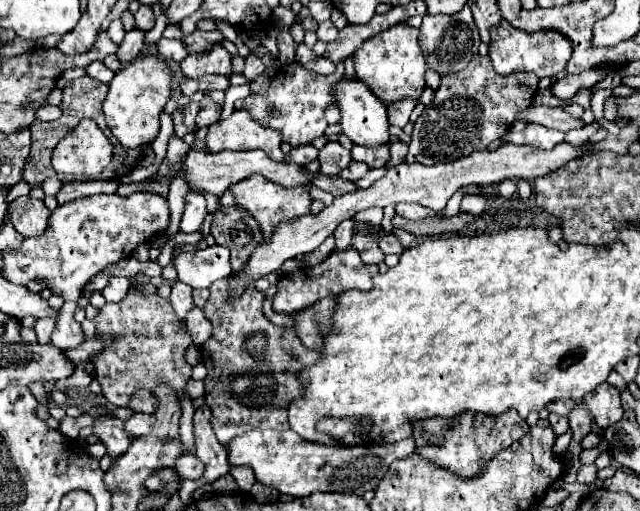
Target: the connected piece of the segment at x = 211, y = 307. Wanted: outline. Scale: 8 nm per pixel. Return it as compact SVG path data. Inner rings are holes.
M219 279L215 285L211 285L211 297L203 307L207 319L213 325L213 335L201 349L201 361L209 371L209 375L205 377L205 403L213 411L215 435L223 445L235 435L243 435L243 431L249 429L287 429L289 403L297 397L303 397L303 383L299 383L299 371L319 361L319 353L303 347L299 337L295 335L295 329L283 329L265 319L261 309L263 301L265 295L249 285L235 303L227 303L227 279Z

